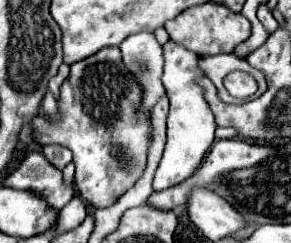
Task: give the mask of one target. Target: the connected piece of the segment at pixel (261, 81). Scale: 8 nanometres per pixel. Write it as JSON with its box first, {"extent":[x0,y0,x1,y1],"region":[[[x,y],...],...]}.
{"extent":[199,54,267,104],"region":[[[217,54],[217,56],[201,56],[199,58],[199,68],[205,72],[205,76],[215,84],[217,88],[217,94],[219,98],[225,102],[225,104],[237,104],[237,98],[231,98],[223,86],[223,78],[229,74],[229,72],[235,72],[235,70],[241,70],[241,72],[247,72],[249,76],[255,78],[257,82],[257,94],[261,94],[261,90],[267,90],[267,82],[265,82],[265,76],[251,68],[247,64],[247,60],[241,60],[237,58],[235,54]]]}

